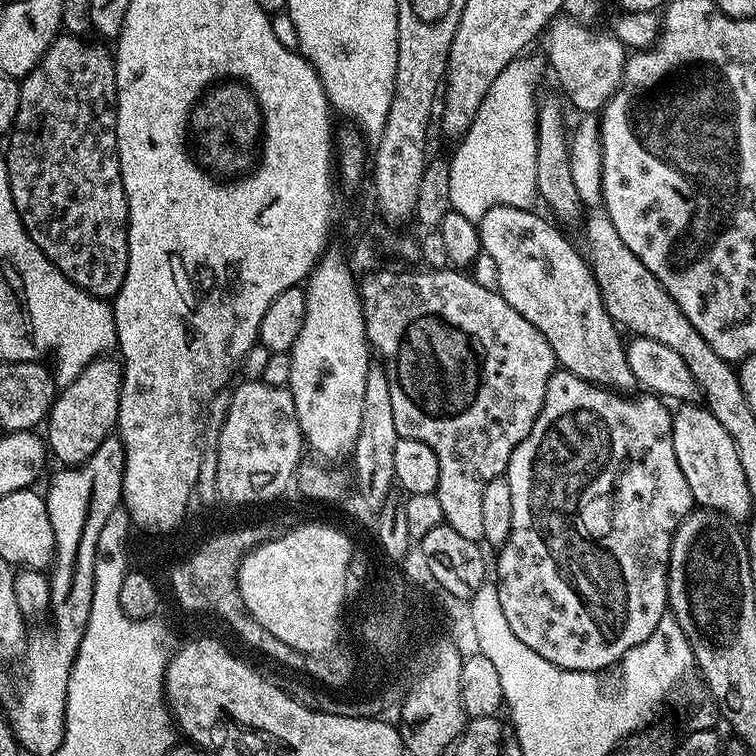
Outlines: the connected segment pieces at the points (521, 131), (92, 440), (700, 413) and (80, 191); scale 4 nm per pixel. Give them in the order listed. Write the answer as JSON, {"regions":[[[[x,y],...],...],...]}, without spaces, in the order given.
{"regions":[[[[521,54],[494,78],[478,114],[465,136],[459,137],[456,153],[448,160],[452,211],[479,222],[494,206],[533,207],[536,191],[536,79],[546,68],[543,59]]],[[[104,354],[92,360],[86,366],[86,370],[82,370],[82,374],[78,374],[78,378],[74,378],[74,382],[63,385],[47,414],[46,429],[48,428],[48,436],[46,435],[46,444],[51,455],[53,452],[62,462],[61,465],[75,466],[83,464],[107,436],[113,435],[116,428],[116,419],[118,418],[116,407],[120,404],[122,364],[119,359],[113,358],[111,360],[110,357],[111,355]]],[[[684,402],[675,409],[672,418],[672,437],[674,438],[674,454],[678,457],[678,466],[682,466],[682,474],[686,474],[686,482],[690,485],[693,501],[701,508],[712,508],[733,522],[747,521],[754,508],[750,498],[750,486],[746,486],[746,473],[742,471],[742,462],[738,462],[738,450],[734,450],[734,438],[726,434],[722,422],[714,418],[714,414],[706,406],[696,402]]],[[[76,34],[57,36],[43,58],[32,67],[27,76],[20,80],[20,105],[16,115],[16,124],[12,127],[7,140],[8,181],[14,198],[14,206],[18,210],[26,234],[30,234],[38,250],[42,250],[42,254],[46,254],[46,258],[50,258],[50,262],[54,262],[54,266],[58,266],[58,270],[66,274],[66,278],[70,278],[70,282],[86,290],[91,296],[115,297],[126,278],[126,266],[128,265],[128,199],[126,190],[122,186],[120,155],[116,141],[116,62],[113,53],[109,49],[107,52],[100,44],[87,44],[84,38]]]]}

